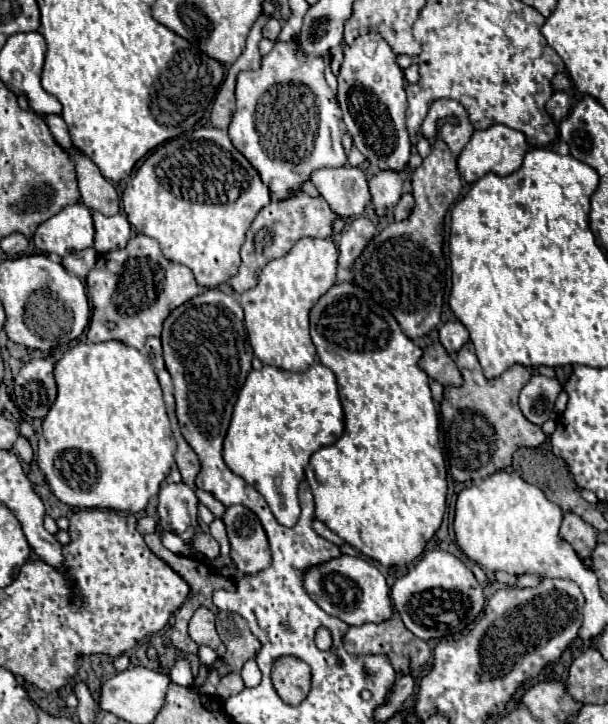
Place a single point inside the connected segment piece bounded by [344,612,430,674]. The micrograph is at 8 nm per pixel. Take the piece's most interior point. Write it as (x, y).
(406, 653)

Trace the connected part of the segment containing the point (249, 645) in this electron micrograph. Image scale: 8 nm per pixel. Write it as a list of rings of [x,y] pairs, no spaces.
[[[216,612],[216,624],[218,624],[218,634],[220,640],[226,646],[226,654],[220,658],[220,662],[228,664],[232,672],[240,672],[242,664],[258,654],[258,638],[248,630],[246,620],[238,614],[230,612]]]

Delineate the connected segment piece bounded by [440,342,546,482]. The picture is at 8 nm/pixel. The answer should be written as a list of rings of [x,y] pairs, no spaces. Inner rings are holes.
[[[466,342],[456,354],[456,366],[462,372],[464,384],[460,388],[444,388],[440,414],[450,448],[452,478],[468,482],[508,468],[512,464],[512,454],[518,448],[536,448],[546,440],[546,434],[540,426],[530,424],[518,408],[518,394],[532,376],[528,368],[514,364],[500,378],[486,380],[472,342]]]

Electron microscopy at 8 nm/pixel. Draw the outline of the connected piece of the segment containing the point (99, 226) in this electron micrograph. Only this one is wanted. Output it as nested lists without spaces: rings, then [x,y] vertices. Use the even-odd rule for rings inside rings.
[[[92,212],[92,216],[94,216],[94,226],[96,226],[94,250],[98,254],[126,246],[132,230],[130,230],[130,222],[124,214],[116,214],[116,216],[108,218],[100,212]]]

